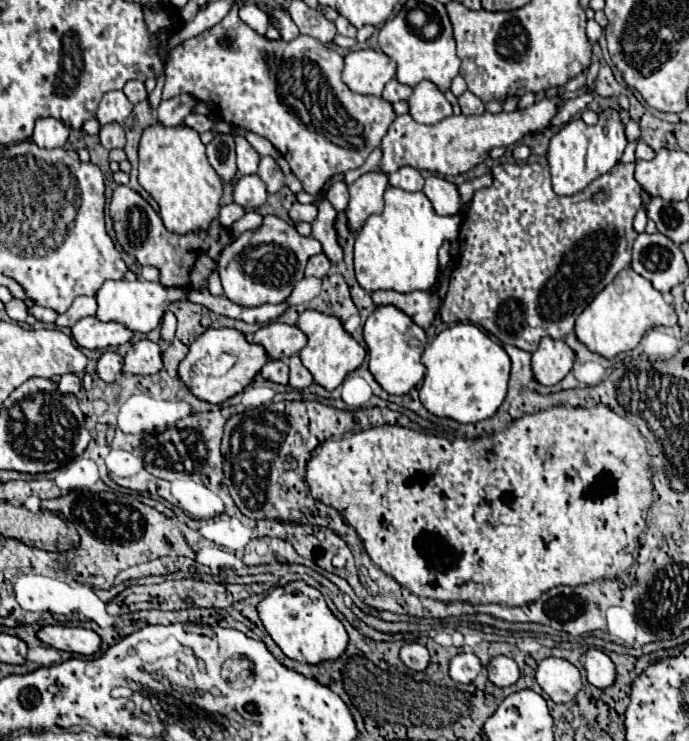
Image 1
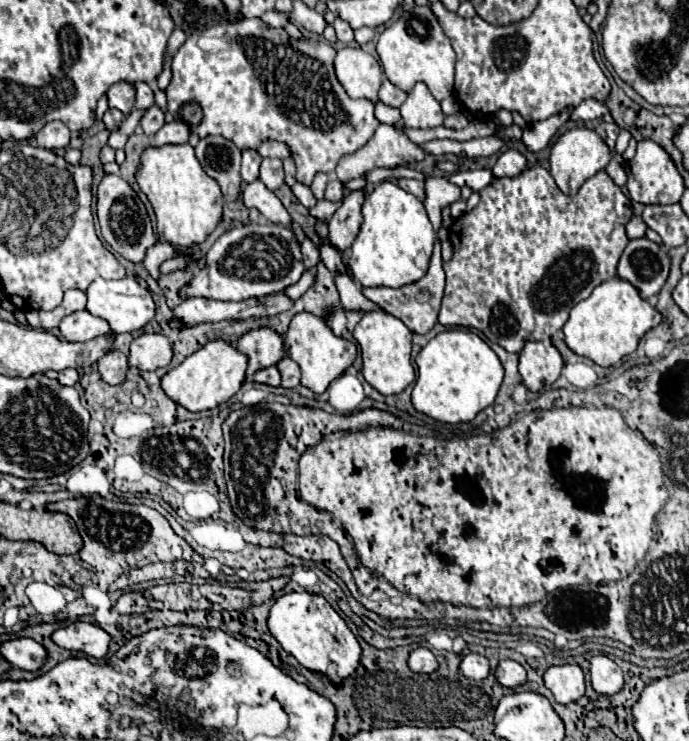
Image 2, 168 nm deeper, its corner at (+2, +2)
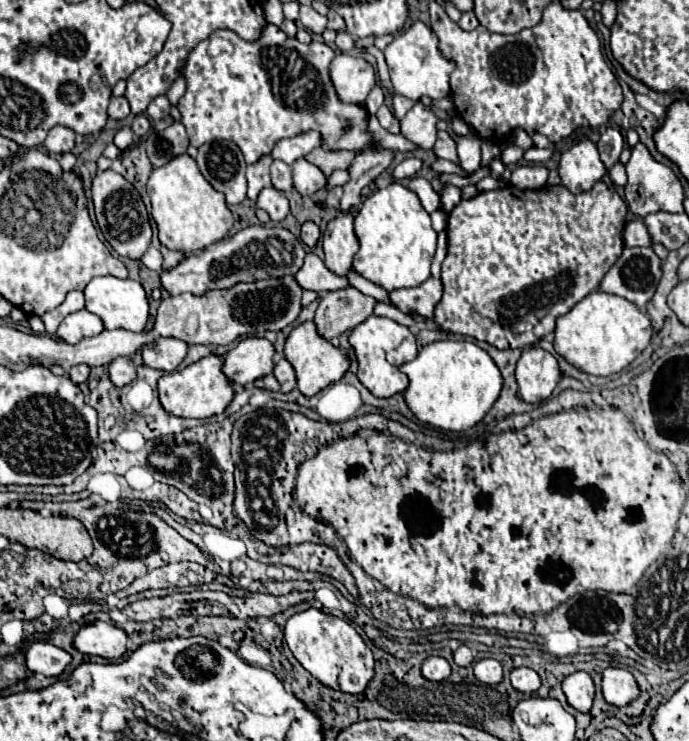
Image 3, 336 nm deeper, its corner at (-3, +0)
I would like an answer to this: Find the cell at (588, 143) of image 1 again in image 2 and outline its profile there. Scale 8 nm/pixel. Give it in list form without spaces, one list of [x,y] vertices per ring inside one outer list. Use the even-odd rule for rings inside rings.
[[[571,128],[551,148],[551,158],[549,158],[551,176],[555,178],[555,182],[557,182],[557,186],[561,188],[563,194],[575,196],[585,180],[589,180],[599,170],[605,170],[609,160],[611,160],[611,150],[607,148],[607,144],[599,138],[599,134],[595,130]]]

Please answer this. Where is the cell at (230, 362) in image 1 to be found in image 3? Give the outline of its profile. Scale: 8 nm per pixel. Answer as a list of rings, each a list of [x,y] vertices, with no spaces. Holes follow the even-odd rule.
[[[210,354],[182,370],[164,374],[158,380],[158,392],[160,392],[162,406],[170,414],[184,416],[184,418],[210,418],[210,416],[222,414],[234,398],[234,382],[222,372],[222,366],[224,366],[224,358]]]

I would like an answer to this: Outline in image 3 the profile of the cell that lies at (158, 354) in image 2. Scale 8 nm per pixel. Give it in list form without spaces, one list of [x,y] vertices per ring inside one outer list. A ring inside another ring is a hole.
[[[158,338],[152,346],[142,346],[144,364],[156,370],[172,372],[186,358],[188,344],[178,338]]]

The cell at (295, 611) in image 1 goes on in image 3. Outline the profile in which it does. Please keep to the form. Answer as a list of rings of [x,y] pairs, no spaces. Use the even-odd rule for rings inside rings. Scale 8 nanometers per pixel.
[[[316,608],[296,612],[288,618],[284,626],[284,638],[294,658],[322,684],[342,690],[348,694],[358,694],[374,676],[374,658],[370,648],[364,644],[362,636],[342,618],[324,614]]]

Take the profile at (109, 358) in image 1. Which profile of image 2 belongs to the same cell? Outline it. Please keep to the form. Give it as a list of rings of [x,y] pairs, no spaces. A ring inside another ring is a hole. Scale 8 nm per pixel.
[[[111,350],[97,364],[99,364],[99,374],[107,384],[115,386],[115,384],[121,384],[125,380],[129,366],[127,366],[127,356],[123,352]]]

